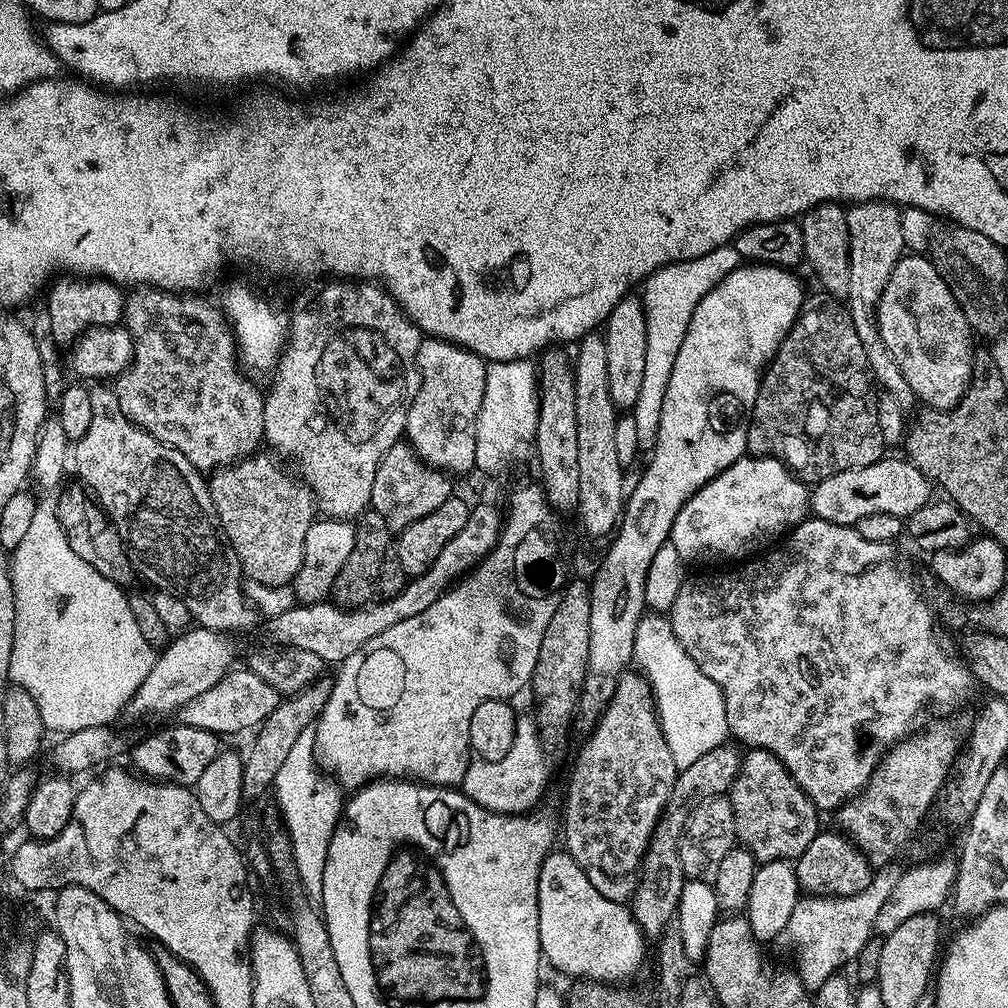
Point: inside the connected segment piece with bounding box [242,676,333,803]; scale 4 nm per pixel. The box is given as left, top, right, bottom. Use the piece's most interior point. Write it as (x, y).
(295, 714)

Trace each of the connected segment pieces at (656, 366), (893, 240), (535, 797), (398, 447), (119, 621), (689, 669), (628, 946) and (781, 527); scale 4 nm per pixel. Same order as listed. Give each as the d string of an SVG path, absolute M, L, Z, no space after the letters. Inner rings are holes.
M725 246L710 250L693 260L678 260L674 264L665 264L643 281L646 368L642 370L642 390L638 393L638 402L634 409L641 449L655 449L658 426L662 418L662 402L666 398L666 386L670 382L670 370L674 370L674 358L678 358L682 338L686 334L698 302L715 284L729 276L740 263L741 258L735 247Z
M863 201L848 211L850 286L846 304L854 321L861 321L867 328L877 327L876 306L884 292L890 274L904 252L899 209L890 202Z
M517 740L510 746L510 754L493 764L483 762L469 763L462 791L465 796L478 806L491 812L500 812L504 816L528 814L540 800L544 787L548 784L549 761L546 759L546 748L541 740Z
M397 442L386 450L380 459L378 470L374 474L374 490L372 491L371 511L382 514L386 526L393 534L399 534L410 522L418 522L418 518L426 518L430 510L438 510L442 502L453 495L454 488L447 475L439 468L431 468L417 456L411 444Z
M52 494L45 496L48 497L44 501L41 499L36 505L34 522L30 522L30 527L26 529L26 538L22 538L22 542L18 542L18 546L10 556L13 600L16 613L14 614L13 653L10 654L8 679L13 685L26 690L26 694L30 694L30 698L34 698L34 702L38 702L42 722L49 733L60 732L59 734L67 734L87 730L90 727L111 725L113 723L112 719L119 712L123 713L127 709L129 700L142 686L146 674L150 674L154 659L154 648L142 636L142 632L134 620L134 615L131 614L125 589L121 585L114 583L110 578L106 578L98 570L94 570L94 566L90 566L90 562L82 562L82 558L78 558L78 554L74 554L74 550L68 541L68 536L60 524L60 518L56 515L57 497Z
M646 614L640 620L632 651L639 671L646 677L656 702L656 715L660 718L660 730L670 746L677 769L698 762L702 754L721 747L730 733L726 722L726 702L722 690L698 670L698 666L678 642L671 619L664 614Z
M553 850L541 862L538 898L540 950L543 959L547 963L549 960L558 971L568 976L585 976L588 982L624 982L620 980L634 975L643 966L646 937L633 920L631 911L623 903L602 898L602 894L590 886L590 878L586 878L567 850Z
M741 458L709 484L703 484L678 510L670 541L684 562L740 562L767 549L777 538L801 524L809 512L810 492L805 481L789 472L784 463L771 458Z

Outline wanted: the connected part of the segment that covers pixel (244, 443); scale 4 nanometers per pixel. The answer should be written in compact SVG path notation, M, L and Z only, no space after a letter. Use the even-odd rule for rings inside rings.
M141 287L133 296L124 301L123 323L132 336L132 363L121 373L114 384L114 391L120 408L140 428L163 444L178 450L191 464L201 470L227 468L247 456L253 455L264 440L264 402L265 393L252 380L240 373L241 361L238 359L236 337L229 325L208 304L195 300L192 294L165 292L162 288ZM176 414L198 414L198 434L196 442L190 442L182 432L174 432L176 424L168 424L168 416Z

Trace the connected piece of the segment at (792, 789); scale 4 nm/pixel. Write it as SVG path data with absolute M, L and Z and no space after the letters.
M754 748L743 753L740 761L740 772L730 789L730 799L734 810L732 830L739 847L745 848L760 864L769 864L775 860L795 862L801 854L814 842L822 824L816 821L818 809L801 788L796 785L794 778L786 770L786 766L774 754L761 748Z

